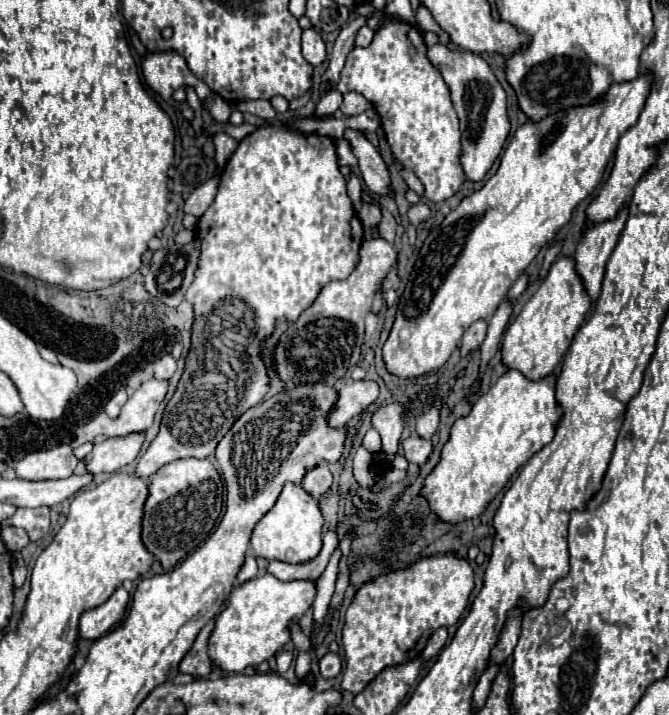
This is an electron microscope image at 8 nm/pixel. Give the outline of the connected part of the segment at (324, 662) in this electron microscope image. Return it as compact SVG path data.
M328 652L322 660L320 660L320 674L324 678L336 678L342 670L342 662L340 662L340 656L338 654L332 654Z

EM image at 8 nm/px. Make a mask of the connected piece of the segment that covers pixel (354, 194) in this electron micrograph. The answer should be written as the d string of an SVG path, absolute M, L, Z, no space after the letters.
M350 172L350 180L348 180L348 194L350 194L352 202L354 202L354 208L356 208L356 210L360 210L360 206L362 206L362 198L360 198L360 194L362 194L362 184L360 184L360 178L358 178L354 172Z

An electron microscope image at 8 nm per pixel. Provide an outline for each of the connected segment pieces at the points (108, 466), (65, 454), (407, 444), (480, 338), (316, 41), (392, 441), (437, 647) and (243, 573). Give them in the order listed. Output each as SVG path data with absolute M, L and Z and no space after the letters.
M128 434L122 438L108 438L98 440L90 454L84 456L86 470L90 474L114 472L124 468L126 464L134 462L144 442L144 434Z
M68 444L54 446L50 450L38 450L14 464L18 478L22 480L58 480L74 474L78 460Z
M410 436L408 440L404 440L402 444L402 452L406 456L408 462L414 462L418 466L422 466L424 462L428 462L430 454L432 454L432 442L430 440L422 440L418 436Z
M478 320L462 336L462 346L460 346L462 358L466 358L472 350L476 350L484 342L484 338L486 338L486 322Z
M306 16L300 18L300 26L304 30L302 34L302 54L304 58L312 64L312 66L318 66L326 60L326 46L324 46L324 40L320 38L320 34L316 34L310 26L310 20Z
M390 404L374 414L372 418L374 428L382 436L382 450L386 454L396 454L396 444L400 442L400 432L406 424L406 418L402 418L402 404Z
M438 628L438 630L430 636L424 652L420 654L420 660L422 660L422 662L428 662L432 656L436 656L436 654L444 648L446 638L448 638L448 630L446 630L446 628Z
M248 552L246 562L244 562L244 566L240 568L240 572L238 572L238 582L242 584L242 582L252 580L252 578L256 576L256 572L258 572L258 568L256 568L256 558L254 558L252 552Z

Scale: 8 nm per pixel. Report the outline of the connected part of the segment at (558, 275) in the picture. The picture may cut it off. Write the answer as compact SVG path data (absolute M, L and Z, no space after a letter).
M570 256L558 258L536 294L524 304L522 312L508 326L502 342L502 360L508 368L516 368L528 378L544 378L562 362L574 334L584 324L592 300L576 272L576 260Z

